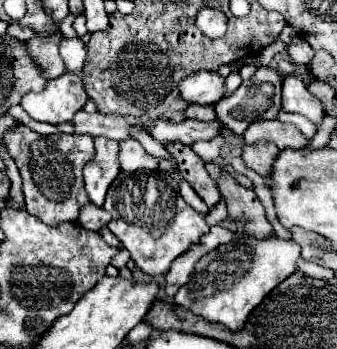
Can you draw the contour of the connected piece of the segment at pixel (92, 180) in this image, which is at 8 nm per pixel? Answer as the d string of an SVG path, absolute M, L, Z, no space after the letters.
M95 138L95 158L83 168L85 190L95 206L103 206L105 194L121 172L117 162L117 142L109 138Z

